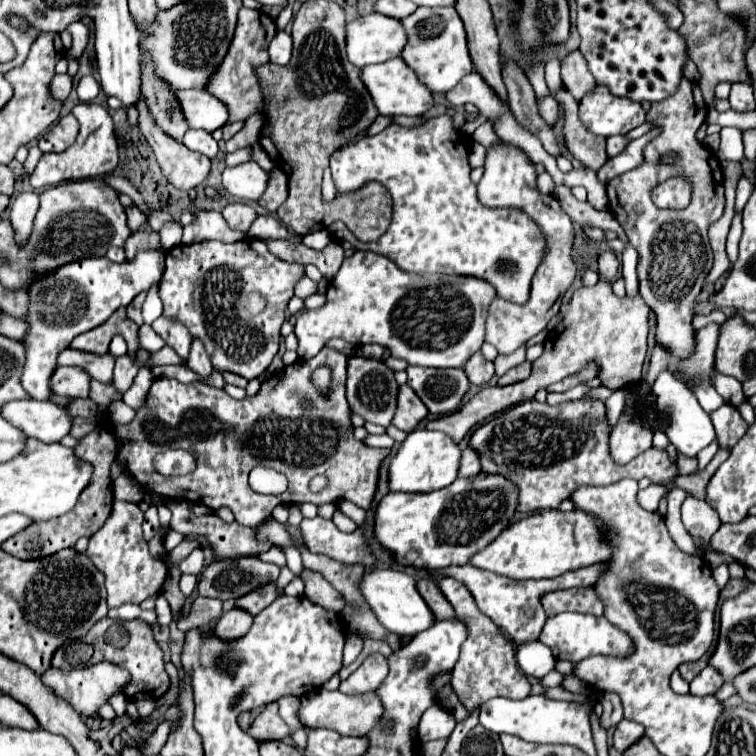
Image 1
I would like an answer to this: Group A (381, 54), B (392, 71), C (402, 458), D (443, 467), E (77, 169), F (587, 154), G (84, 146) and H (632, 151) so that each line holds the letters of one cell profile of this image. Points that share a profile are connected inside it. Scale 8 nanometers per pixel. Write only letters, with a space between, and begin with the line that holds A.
A
B
C D
E G
F
H

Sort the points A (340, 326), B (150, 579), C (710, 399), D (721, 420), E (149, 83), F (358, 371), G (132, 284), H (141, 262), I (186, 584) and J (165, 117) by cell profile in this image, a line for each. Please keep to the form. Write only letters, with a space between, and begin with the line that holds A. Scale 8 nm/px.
A
B
C
D
E J
F
G H
I

